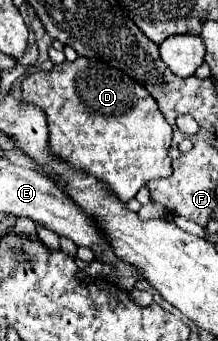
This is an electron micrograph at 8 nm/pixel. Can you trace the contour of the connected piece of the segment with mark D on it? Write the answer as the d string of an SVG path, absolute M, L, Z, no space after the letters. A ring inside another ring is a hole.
M77 56L77 60L65 60L49 72L37 70L29 74L23 80L21 98L45 110L53 154L71 164L73 168L85 170L87 174L93 174L99 180L107 182L109 188L119 196L119 200L129 202L149 180L167 178L171 174L169 146L173 128L161 114L155 98L139 82L121 74L119 70L97 60L89 60L85 56Z

